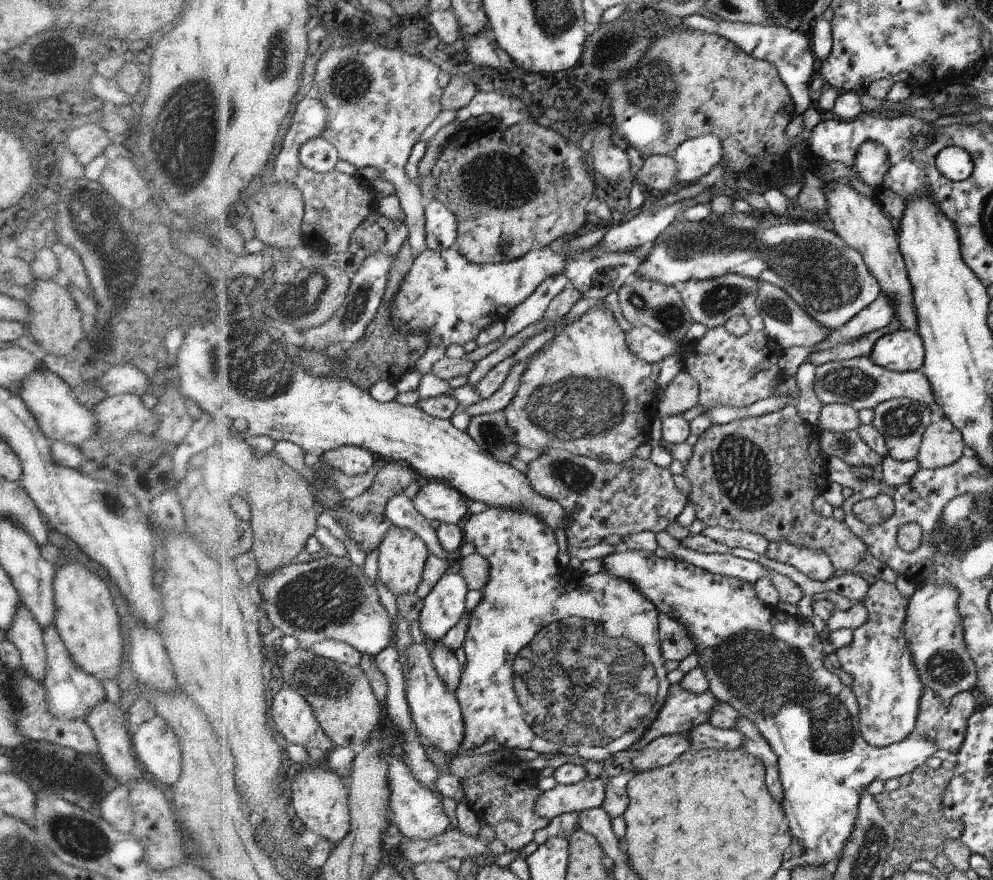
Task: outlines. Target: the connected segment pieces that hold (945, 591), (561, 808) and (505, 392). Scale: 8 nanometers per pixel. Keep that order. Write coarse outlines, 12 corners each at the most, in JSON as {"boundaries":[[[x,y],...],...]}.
{"boundaries":[[[921,584],[905,640],[922,684],[944,702],[975,690],[960,593]],[[606,777],[557,784],[535,800],[551,821],[600,807]],[[529,358],[516,363],[501,387],[466,408],[473,417],[506,408],[518,392]]]}

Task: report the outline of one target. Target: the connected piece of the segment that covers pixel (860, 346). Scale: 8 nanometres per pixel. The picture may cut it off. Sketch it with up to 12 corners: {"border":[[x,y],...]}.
{"border":[[898,317],[886,328],[857,341],[812,353],[815,367],[830,362],[870,356],[876,341],[901,328]]}

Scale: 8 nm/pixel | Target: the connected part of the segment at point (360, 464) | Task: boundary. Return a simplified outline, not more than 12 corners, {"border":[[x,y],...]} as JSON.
{"border":[[346,445],[322,459],[350,476],[366,474],[376,464],[374,453]]}

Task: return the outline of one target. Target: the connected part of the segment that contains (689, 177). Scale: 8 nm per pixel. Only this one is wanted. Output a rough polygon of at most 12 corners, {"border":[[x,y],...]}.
{"border":[[714,134],[680,144],[672,154],[677,182],[688,186],[721,161]]}

